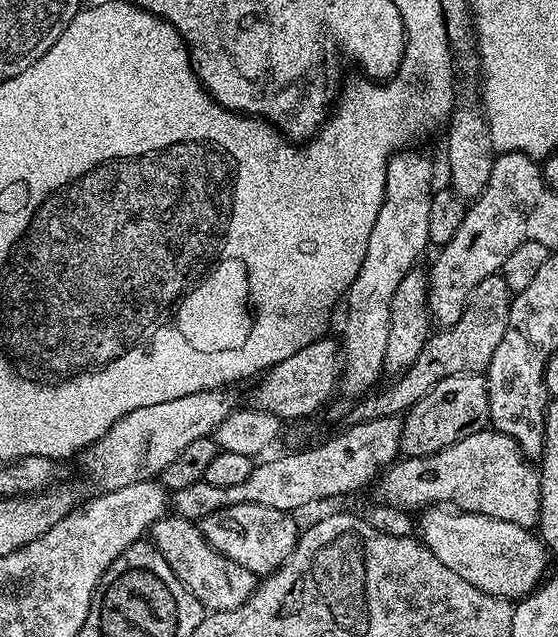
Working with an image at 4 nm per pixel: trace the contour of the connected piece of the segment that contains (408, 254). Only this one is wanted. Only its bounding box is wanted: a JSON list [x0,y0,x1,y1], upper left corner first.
[339,148,435,396]

